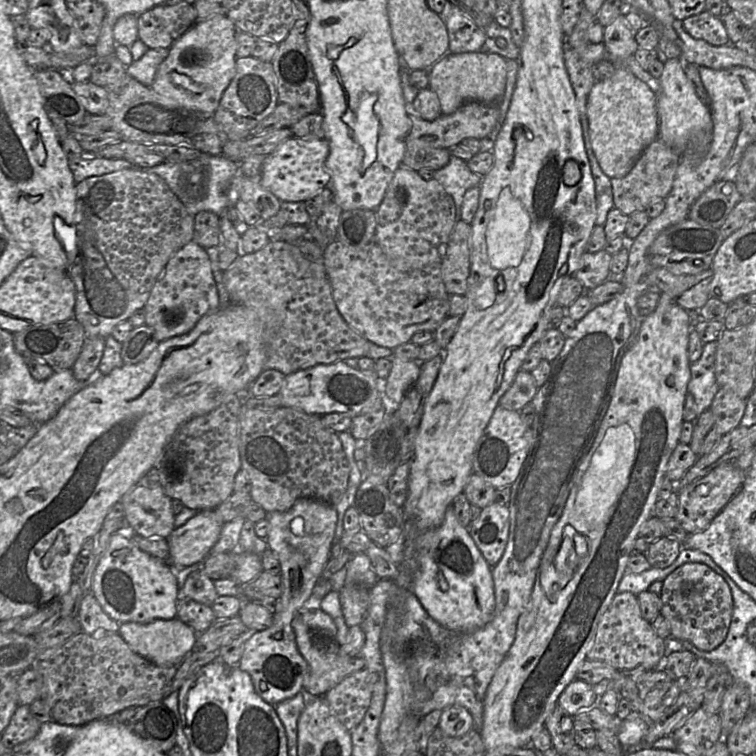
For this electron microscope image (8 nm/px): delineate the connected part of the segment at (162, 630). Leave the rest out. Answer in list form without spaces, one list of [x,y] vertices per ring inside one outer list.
[[[177,618],[155,620],[149,623],[120,623],[117,633],[135,653],[162,667],[178,666],[189,653],[194,651],[198,635],[192,628]]]

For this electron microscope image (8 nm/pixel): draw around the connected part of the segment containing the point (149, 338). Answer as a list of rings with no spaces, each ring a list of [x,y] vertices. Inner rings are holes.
[[[146,324],[133,328],[122,343],[121,356],[124,364],[136,364],[146,359],[158,343],[153,329]]]

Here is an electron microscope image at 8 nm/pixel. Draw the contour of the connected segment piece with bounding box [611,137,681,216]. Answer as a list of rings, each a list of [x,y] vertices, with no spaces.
[[[657,137],[643,151],[633,168],[623,177],[611,178],[613,207],[626,215],[645,211],[654,199],[666,198],[672,189],[681,156]]]

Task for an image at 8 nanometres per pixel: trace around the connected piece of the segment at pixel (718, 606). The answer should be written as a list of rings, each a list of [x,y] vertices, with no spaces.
[[[685,563],[663,580],[661,614],[670,627],[670,636],[692,643],[702,651],[717,648],[726,638],[733,614],[733,598],[727,582],[702,563]]]

